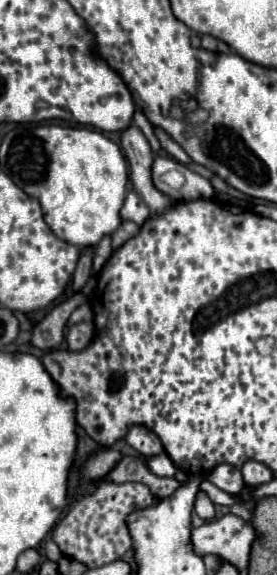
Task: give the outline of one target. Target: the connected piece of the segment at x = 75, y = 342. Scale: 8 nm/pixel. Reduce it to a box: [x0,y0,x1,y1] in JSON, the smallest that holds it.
[67,323,95,351]

